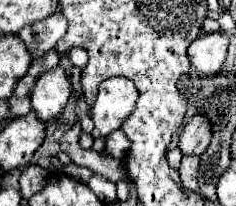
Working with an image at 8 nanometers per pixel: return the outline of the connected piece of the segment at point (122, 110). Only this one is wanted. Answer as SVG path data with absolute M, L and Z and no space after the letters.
M111 77L99 85L91 119L95 123L93 137L111 135L129 117L137 101L135 85L125 77Z

